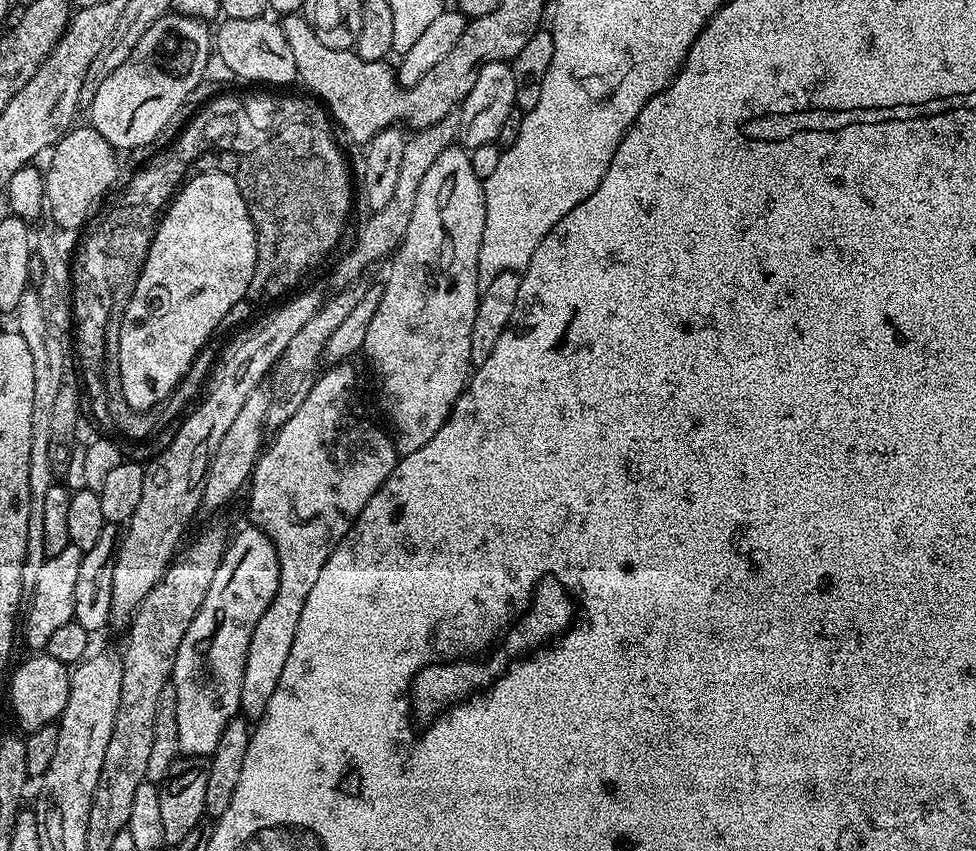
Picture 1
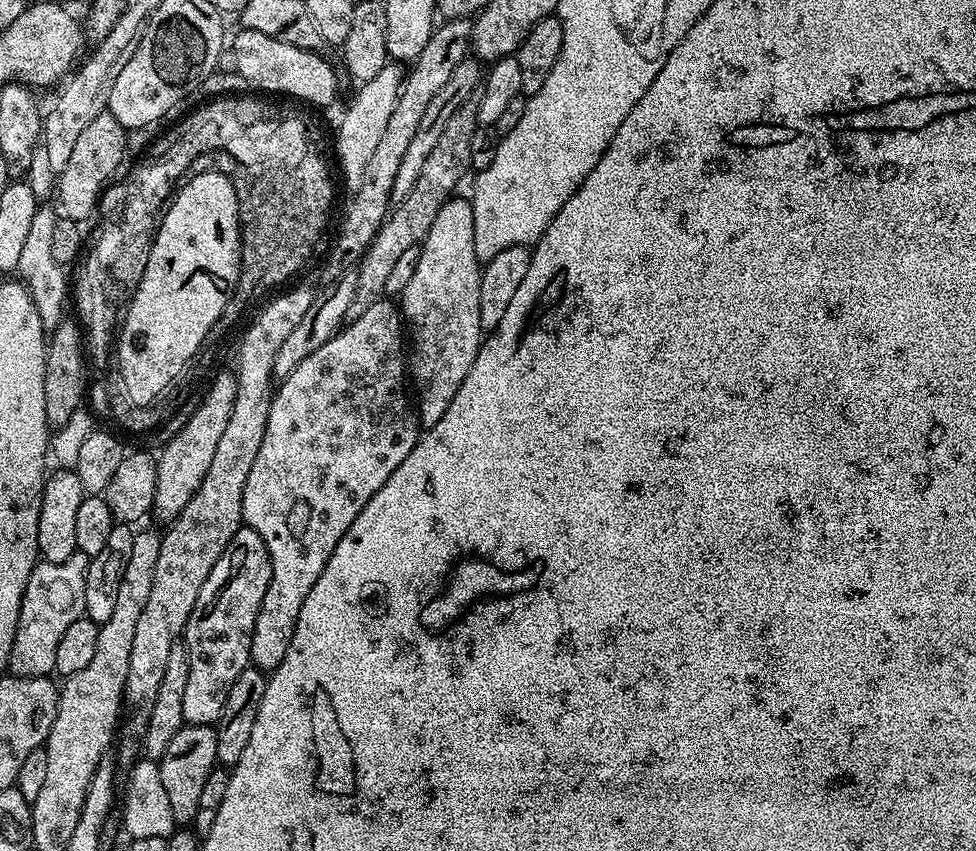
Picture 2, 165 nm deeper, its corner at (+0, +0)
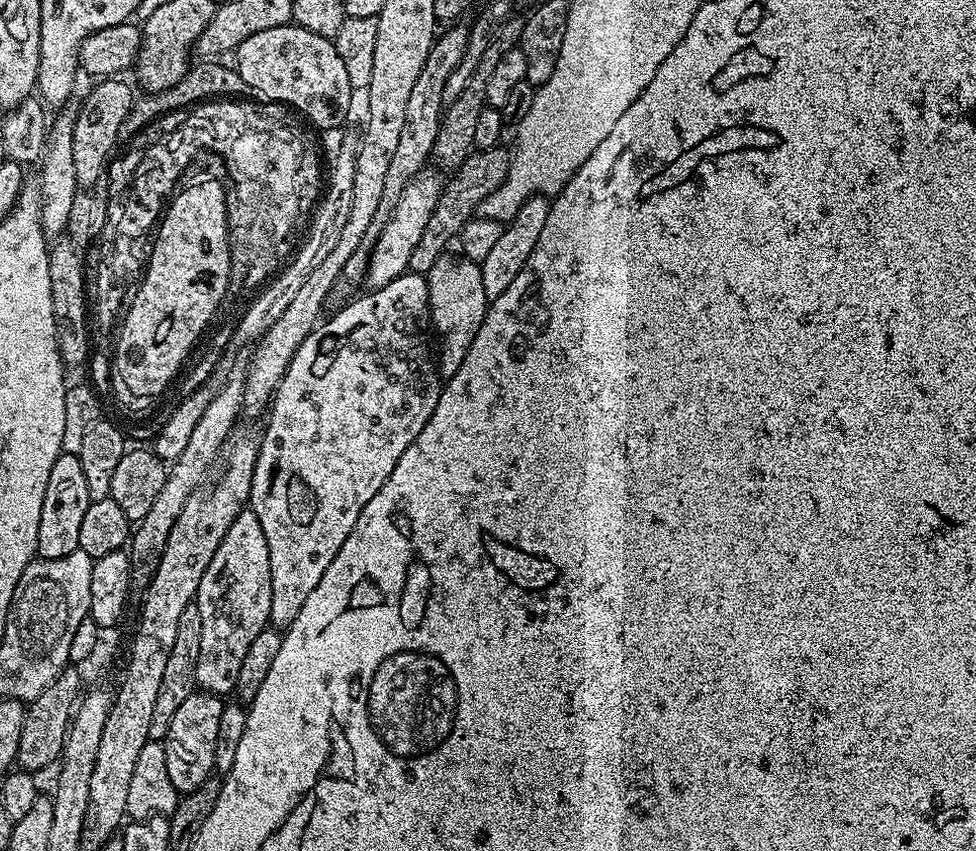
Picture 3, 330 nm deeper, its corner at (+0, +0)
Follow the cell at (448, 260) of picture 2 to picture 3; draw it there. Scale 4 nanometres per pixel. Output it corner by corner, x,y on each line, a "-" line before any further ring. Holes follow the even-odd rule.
445,254
434,262
434,266
426,274
428,278
428,314
431,327
440,335
440,352
438,348
438,371
441,377
453,376
462,366
466,358
466,350
470,350
470,342
474,342
474,334
488,313
489,299
482,287
482,274
479,263
469,260
463,255

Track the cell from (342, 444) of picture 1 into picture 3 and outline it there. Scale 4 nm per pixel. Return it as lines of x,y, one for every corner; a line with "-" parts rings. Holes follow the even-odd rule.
403,272
394,282
381,288
365,291
365,296
352,300
341,312
325,319
311,334
298,346
286,374
280,379
276,388
276,395
272,397
270,411
267,413
268,425
264,428
264,436
259,437
260,453
258,462
254,466
254,478
250,486
248,504
250,511
262,522
262,534
266,534
266,546
270,550
270,624
273,629
287,630
298,618
306,598
310,598
314,586
322,582
322,574
326,574
326,566
334,562
334,554
342,550
342,542
354,530
354,522
358,522
358,514
382,490
386,478
398,466
398,458
406,454
406,446
422,434
422,426
430,422
430,414
434,414
434,406
438,406
438,398
442,387
442,377
438,371
434,352
428,349
428,332
430,336
430,317
428,314
428,278
419,272

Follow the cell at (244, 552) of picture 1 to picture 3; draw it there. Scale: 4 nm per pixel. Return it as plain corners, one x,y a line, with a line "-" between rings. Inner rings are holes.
250,510
242,511
226,530
222,546
210,558
202,582
198,582
196,599
198,614
202,614
202,646
198,646
196,663
196,686
201,692
213,692
224,698
235,693
238,674
241,672
242,658
250,647
250,642
267,629
270,624
270,550
266,546
266,534
262,534
262,522

